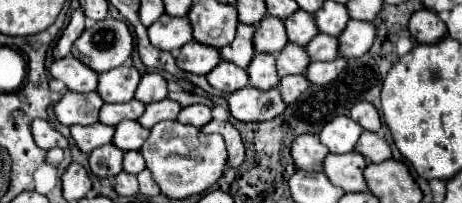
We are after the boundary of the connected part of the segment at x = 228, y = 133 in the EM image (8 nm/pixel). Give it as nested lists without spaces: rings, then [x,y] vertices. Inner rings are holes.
[[[211,120],[209,124],[205,124],[201,128],[205,134],[221,134],[225,138],[225,146],[227,146],[227,154],[229,154],[229,166],[237,168],[243,164],[245,160],[245,146],[243,146],[243,140],[241,140],[241,134],[239,130],[227,120],[227,122],[219,122],[219,120]]]

